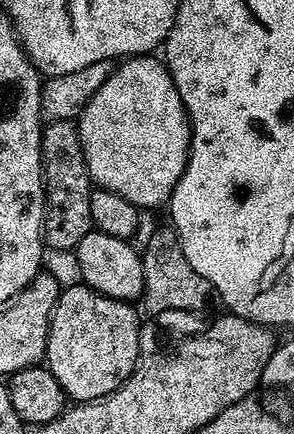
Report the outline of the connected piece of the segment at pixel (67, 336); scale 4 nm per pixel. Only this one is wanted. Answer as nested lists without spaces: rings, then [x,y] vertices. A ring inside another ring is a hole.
[[[84,283],[66,284],[49,320],[44,360],[51,375],[74,402],[111,395],[137,368],[142,322],[128,301],[96,293]],[[74,397],[74,398],[73,398]]]

